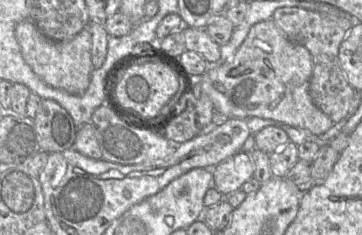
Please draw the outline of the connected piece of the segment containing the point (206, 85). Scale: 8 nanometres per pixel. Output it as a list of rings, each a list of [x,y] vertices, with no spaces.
[[[270,18],[268,20],[258,22],[250,28],[246,38],[230,59],[227,59],[224,62],[219,62],[216,65],[210,65],[209,68],[201,76],[201,86],[212,101],[215,112],[219,113],[224,118],[246,119],[249,117],[258,117],[263,119],[272,119],[280,121],[292,127],[307,130],[314,135],[321,135],[331,128],[333,122],[315,105],[309,94],[309,81],[311,78],[311,73],[312,57],[308,49],[303,45],[290,41],[278,28],[278,26],[275,24],[272,18]]]

